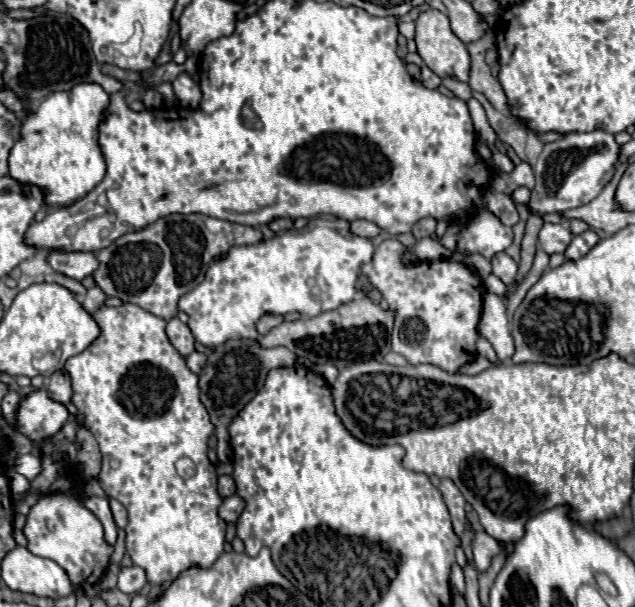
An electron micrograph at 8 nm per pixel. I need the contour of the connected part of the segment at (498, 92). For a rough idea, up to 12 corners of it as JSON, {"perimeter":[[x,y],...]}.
{"perimeter":[[496,39],[468,45],[472,57],[472,91],[480,91],[498,109],[508,113],[508,99],[484,61]]}

